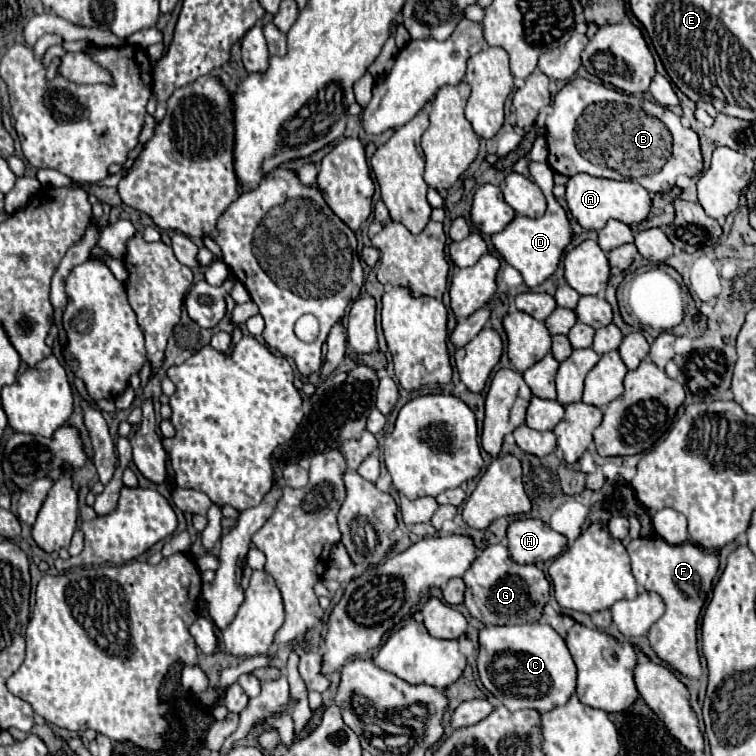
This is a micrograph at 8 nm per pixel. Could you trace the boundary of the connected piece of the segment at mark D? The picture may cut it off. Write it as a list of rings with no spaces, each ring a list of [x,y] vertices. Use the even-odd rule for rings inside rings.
[[[529,160],[529,172],[533,182],[540,187],[547,198],[547,212],[541,218],[527,218],[527,216],[515,216],[507,228],[491,236],[491,242],[495,250],[501,254],[501,258],[513,266],[525,280],[525,286],[533,288],[545,282],[557,268],[561,254],[565,246],[571,242],[571,224],[567,218],[567,212],[559,206],[559,202],[553,196],[554,172],[545,162],[533,162]]]

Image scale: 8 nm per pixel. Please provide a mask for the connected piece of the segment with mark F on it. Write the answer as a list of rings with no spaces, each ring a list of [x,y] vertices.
[[[659,536],[631,540],[627,544],[627,554],[631,558],[631,566],[633,566],[633,574],[637,576],[637,584],[647,592],[657,592],[665,602],[665,614],[647,632],[651,648],[655,650],[655,654],[663,662],[673,666],[683,676],[699,678],[701,676],[701,662],[699,662],[699,652],[697,652],[697,620],[699,620],[701,608],[705,604],[705,596],[701,596],[699,590],[711,590],[713,578],[717,576],[717,570],[719,570],[717,554],[707,554],[703,548],[699,548],[691,542],[685,542],[685,544],[679,544],[679,546],[665,544],[665,540],[661,540]]]

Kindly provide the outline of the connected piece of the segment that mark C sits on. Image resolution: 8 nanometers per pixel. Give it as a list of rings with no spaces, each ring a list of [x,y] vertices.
[[[547,624],[481,626],[477,670],[483,686],[509,710],[533,708],[539,712],[563,706],[575,692],[577,668],[565,640]]]

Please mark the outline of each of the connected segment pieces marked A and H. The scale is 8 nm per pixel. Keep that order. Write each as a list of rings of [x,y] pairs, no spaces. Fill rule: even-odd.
[[[575,174],[569,178],[567,182],[567,194],[565,194],[567,206],[571,216],[587,230],[601,230],[607,220],[615,218],[623,224],[639,224],[647,218],[649,210],[651,210],[651,196],[649,192],[639,186],[637,182],[617,182],[617,180],[603,180],[603,178],[595,178],[589,174]]]
[[[525,518],[507,526],[507,548],[517,564],[541,564],[553,560],[563,552],[565,544],[567,538],[541,520]]]

